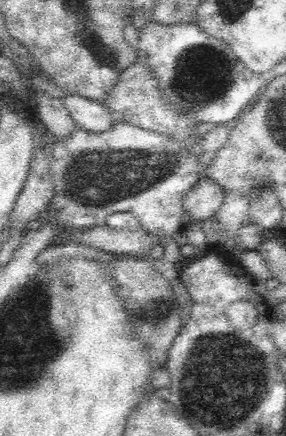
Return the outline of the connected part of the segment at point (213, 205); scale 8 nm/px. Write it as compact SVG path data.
M206 176L200 177L182 198L186 224L212 218L223 202L224 192L218 183Z

